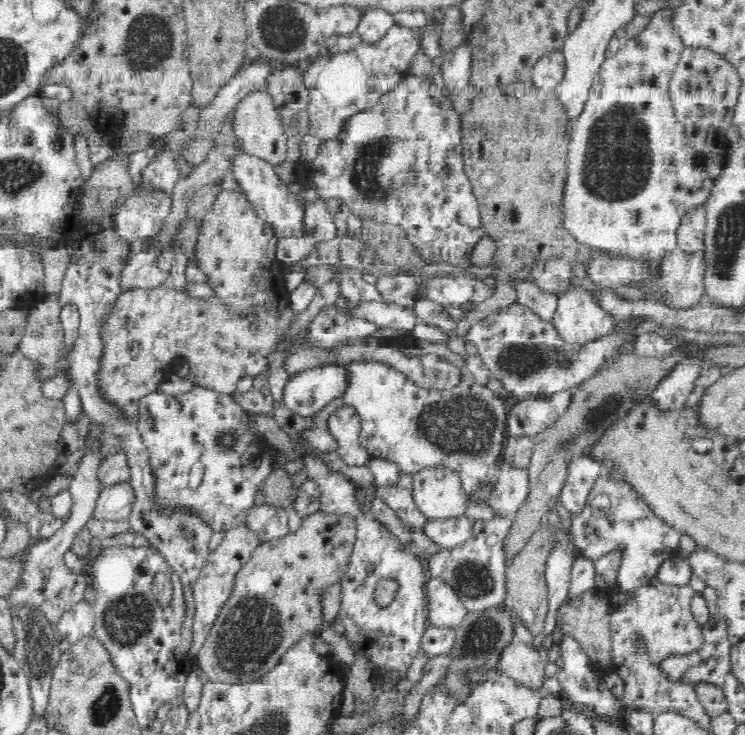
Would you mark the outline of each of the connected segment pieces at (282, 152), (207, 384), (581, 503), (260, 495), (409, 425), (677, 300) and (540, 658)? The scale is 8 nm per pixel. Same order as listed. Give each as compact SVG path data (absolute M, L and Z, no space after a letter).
M261 88L243 96L236 105L234 111L235 136L245 148L246 153L254 154L258 158L268 161L272 166L282 164L288 156L287 137L277 107L273 104L273 97L265 89Z
M222 189L212 208L198 224L196 240L193 256L200 271L206 274L206 282L214 290L214 298L190 297L184 290L171 285L127 287L110 304L110 310L99 326L98 336L103 343L103 352L99 358L96 386L99 387L99 396L111 406L111 410L115 410L119 422L137 422L141 398L160 393L162 384L166 384L174 369L183 363L189 366L188 378L196 387L218 393L236 393L238 380L245 376L252 380L268 380L268 356L274 348L280 348L280 342L284 342L284 336L290 330L296 311L292 309L289 291L285 287L285 275L280 272L280 266L276 266L279 238L273 226L258 216L244 193Z
M592 456L577 458L569 464L569 474L560 500L572 517L577 517L584 510L594 484L603 474L602 464Z
M278 466L271 473L269 478L266 478L264 484L258 488L256 498L254 498L254 505L286 507L293 488L293 481L287 472Z
M404 338L401 350L414 357L426 352L434 354L463 371L460 382L452 389L424 389L411 382L404 374L376 362L356 362L345 368L350 371L350 386L345 396L337 398L314 415L316 427L292 436L301 437L310 447L328 453L336 450L327 427L327 418L332 412L350 408L355 410L361 421L360 444L370 459L395 462L402 472L418 474L422 469L446 468L454 471L461 479L462 489L470 498L482 488L494 490L505 467L502 452L506 443L508 412L502 410L500 400L496 406L488 406L484 400L484 388L476 384L471 373L466 372L462 356L451 352L448 344Z
M704 250L700 253L685 255L680 251L670 252L663 258L660 281L652 281L643 286L643 290L657 290L665 300L664 304L675 309L689 309L703 301L705 294Z
M514 638L500 652L497 666L522 685L538 687L542 686L546 665L543 643L526 646Z

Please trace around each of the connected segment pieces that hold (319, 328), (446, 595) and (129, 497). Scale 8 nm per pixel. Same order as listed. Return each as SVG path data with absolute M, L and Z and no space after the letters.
M326 305L321 308L315 319L309 324L309 336L311 342L317 343L318 347L336 347L337 345L355 342L358 340L376 336L377 323L359 318L346 318L346 315L338 313L336 306Z
M430 576L425 586L428 625L458 628L468 612L450 584Z
M131 482L104 486L93 514L98 520L126 520L130 518L136 494Z

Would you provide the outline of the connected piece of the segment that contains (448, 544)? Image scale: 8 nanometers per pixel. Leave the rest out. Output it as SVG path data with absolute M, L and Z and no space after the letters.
M464 515L449 519L429 519L423 532L437 542L440 547L451 549L472 538L473 521Z

